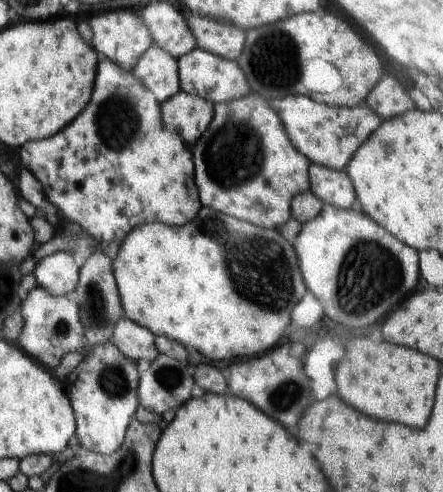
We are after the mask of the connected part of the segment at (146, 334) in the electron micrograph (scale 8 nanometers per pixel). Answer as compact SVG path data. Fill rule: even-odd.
M122 318L113 330L111 342L116 345L122 354L132 358L134 362L139 360L154 360L157 355L155 336L143 326Z

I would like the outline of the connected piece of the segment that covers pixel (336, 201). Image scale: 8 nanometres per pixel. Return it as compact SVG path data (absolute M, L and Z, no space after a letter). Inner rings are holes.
M311 163L308 172L309 190L323 204L329 204L339 209L357 207L355 190L344 171Z

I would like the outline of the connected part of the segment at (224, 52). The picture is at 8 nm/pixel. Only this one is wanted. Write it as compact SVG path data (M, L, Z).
M190 9L182 10L191 33L194 35L196 47L211 52L216 56L236 61L242 56L242 48L246 48L246 31L240 27L215 21L193 13Z

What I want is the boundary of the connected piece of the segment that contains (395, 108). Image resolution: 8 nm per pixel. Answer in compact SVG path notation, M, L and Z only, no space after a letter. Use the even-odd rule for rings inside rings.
M384 72L381 76L378 84L366 96L366 104L382 120L412 110L415 104L410 100L409 92L402 88L402 84L398 82L394 75L390 76L390 74Z

